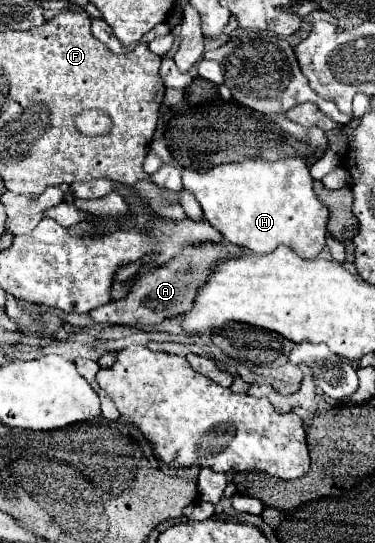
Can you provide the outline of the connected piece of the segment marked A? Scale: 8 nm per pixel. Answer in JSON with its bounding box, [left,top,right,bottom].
[90,243,246,325]

